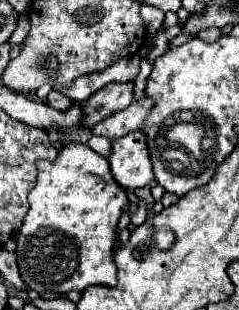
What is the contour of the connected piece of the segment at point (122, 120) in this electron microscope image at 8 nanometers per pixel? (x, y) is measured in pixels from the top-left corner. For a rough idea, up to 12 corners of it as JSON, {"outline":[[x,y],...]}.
{"outline":[[145,96],[101,120],[93,134],[117,140],[143,126],[155,104]]}

